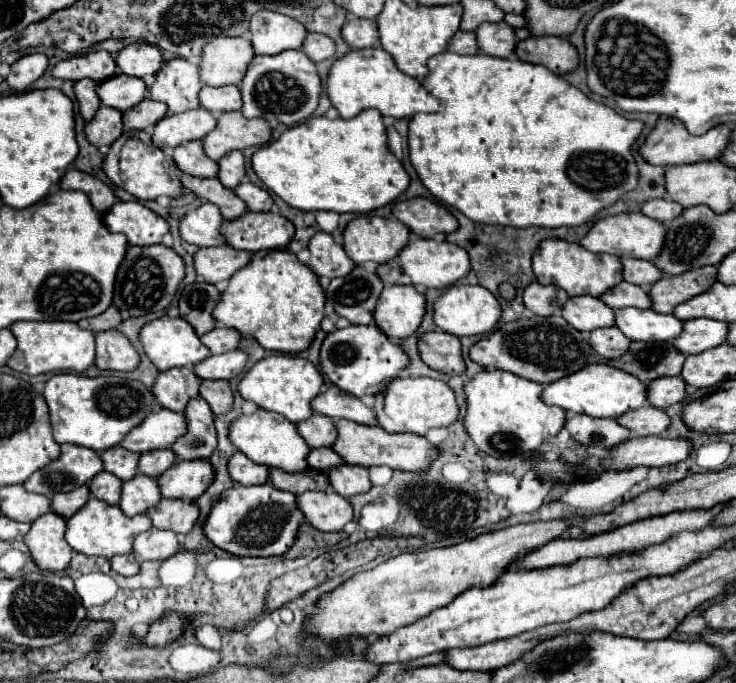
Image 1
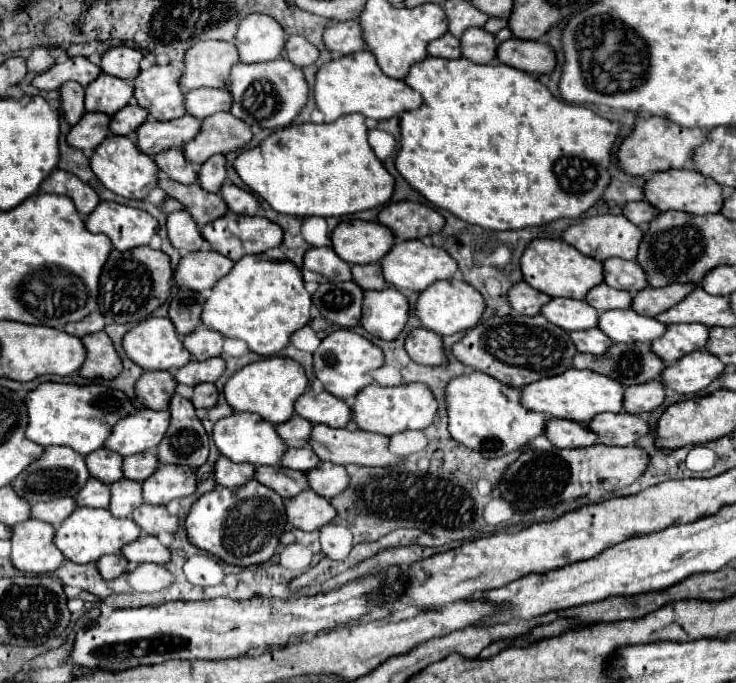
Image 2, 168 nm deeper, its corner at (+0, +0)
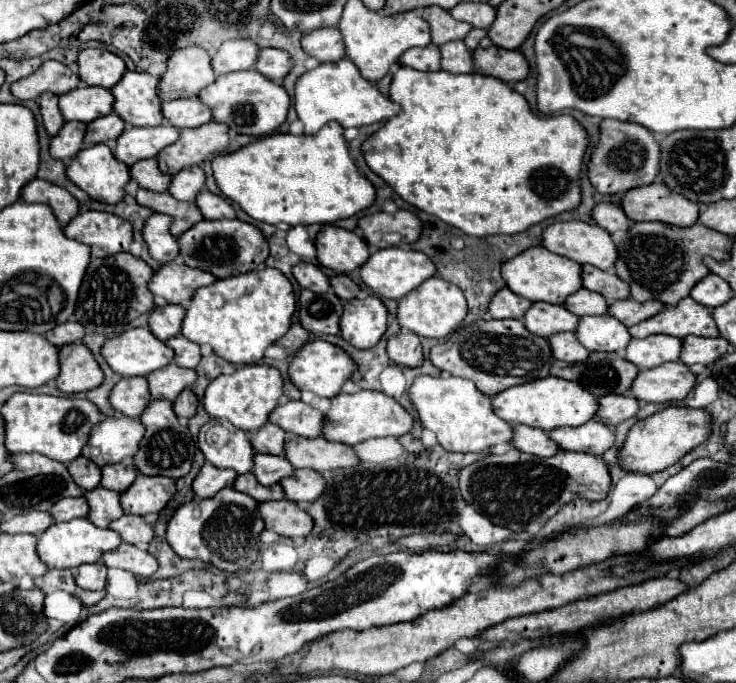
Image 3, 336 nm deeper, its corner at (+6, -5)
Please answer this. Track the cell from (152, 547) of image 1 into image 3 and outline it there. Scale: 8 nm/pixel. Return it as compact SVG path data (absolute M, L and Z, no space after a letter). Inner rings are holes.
M126 542L120 544L116 550L110 550L108 554L104 554L102 560L108 568L128 570L142 578L150 578L158 570L158 562L152 554L148 554L146 550L140 550L132 544L126 544Z

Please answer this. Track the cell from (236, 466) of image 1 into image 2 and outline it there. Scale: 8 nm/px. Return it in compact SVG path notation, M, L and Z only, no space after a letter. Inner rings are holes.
M218 457L216 467L214 467L214 475L218 485L222 487L240 487L246 481L250 481L256 473L256 467L250 463L234 463L228 461L226 457Z

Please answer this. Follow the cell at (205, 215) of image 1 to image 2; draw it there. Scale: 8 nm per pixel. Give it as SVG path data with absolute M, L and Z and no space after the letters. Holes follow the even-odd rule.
M186 211L170 213L166 221L166 229L172 245L182 253L200 251L208 247L206 239L202 239L200 235L200 225L194 225L194 219Z

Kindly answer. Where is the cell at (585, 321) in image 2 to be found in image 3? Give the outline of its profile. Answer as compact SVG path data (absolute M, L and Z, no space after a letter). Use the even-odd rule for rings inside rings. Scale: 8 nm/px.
M534 302L524 314L522 322L532 334L548 338L550 334L556 334L556 332L576 330L578 316L570 314L564 306L556 306L548 302Z

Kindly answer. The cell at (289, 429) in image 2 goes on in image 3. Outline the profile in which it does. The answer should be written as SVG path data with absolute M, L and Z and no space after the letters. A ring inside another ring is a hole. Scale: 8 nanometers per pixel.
M268 422L256 432L252 432L248 438L252 442L254 452L266 452L266 454L280 454L284 450L284 430L280 430L276 424Z

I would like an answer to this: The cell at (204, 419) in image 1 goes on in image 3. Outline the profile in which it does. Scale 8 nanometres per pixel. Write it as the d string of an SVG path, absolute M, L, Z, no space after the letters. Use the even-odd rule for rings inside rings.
M152 400L142 416L140 422L144 424L144 440L140 440L140 450L134 454L134 466L144 476L168 476L172 480L178 480L190 472L192 458L194 458L194 440L190 436L188 426L182 426L172 412L172 402L164 400Z

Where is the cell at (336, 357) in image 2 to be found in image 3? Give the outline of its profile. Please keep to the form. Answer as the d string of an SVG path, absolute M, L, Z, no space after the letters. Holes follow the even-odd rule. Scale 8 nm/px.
M312 340L312 342L306 342L292 356L288 366L288 376L298 390L310 390L310 392L316 392L318 396L334 398L340 392L340 386L354 374L354 370L356 370L356 364L344 350L324 340Z

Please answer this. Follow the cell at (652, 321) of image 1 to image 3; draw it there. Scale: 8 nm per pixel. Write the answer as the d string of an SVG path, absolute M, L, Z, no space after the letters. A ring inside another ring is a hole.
M608 314L580 318L574 334L588 352L622 352L630 342L628 328Z

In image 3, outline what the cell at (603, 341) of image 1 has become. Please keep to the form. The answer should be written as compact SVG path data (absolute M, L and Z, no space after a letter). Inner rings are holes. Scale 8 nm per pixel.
M574 332L552 334L548 338L548 344L552 346L552 356L556 360L574 364L574 362L584 362L584 358L588 358L588 350L584 346L580 346L580 342L576 340Z

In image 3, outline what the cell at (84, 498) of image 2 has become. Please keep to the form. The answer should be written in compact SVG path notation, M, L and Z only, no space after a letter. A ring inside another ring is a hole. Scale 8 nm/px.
M60 498L50 510L56 522L68 522L72 518L82 518L88 514L88 504L84 498Z

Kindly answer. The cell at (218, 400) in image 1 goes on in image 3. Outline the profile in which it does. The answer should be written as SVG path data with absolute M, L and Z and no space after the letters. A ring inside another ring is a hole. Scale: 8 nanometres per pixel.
M186 388L174 400L174 414L178 418L192 418L196 414L196 406L198 406L198 398L192 394L192 390Z

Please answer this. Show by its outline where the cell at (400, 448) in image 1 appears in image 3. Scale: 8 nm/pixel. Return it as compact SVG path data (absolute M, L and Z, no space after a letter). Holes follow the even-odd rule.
M290 436L284 442L284 458L294 468L310 468L316 472L326 472L334 468L352 468L358 464L358 458L352 446L326 442L322 436L318 438L302 438Z

